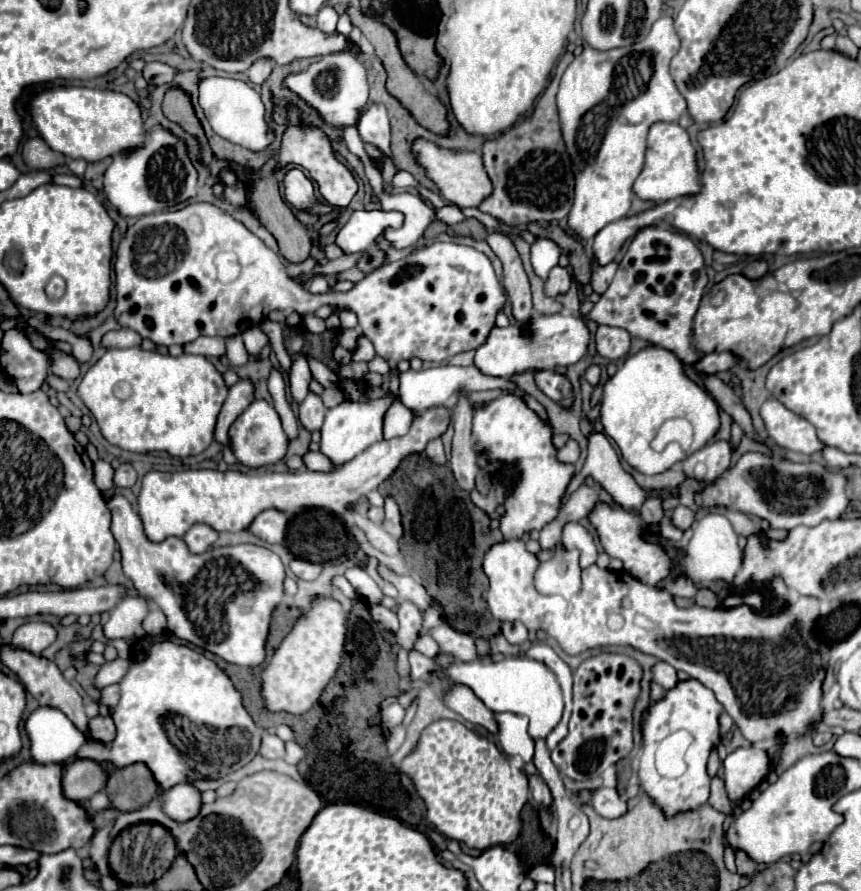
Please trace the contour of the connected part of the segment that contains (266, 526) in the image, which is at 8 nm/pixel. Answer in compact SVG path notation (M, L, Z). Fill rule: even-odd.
M266 510L266 512L256 516L256 520L252 522L252 526L248 530L252 534L256 534L258 538L262 538L264 542L278 544L278 542L284 540L286 522L288 522L286 514L282 514L278 510Z

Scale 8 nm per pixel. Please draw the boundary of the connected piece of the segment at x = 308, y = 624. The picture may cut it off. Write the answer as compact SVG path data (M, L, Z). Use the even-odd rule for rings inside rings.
M332 598L316 602L294 626L294 630L282 640L280 648L274 652L272 660L262 672L262 694L266 698L266 708L272 712L304 714L320 698L324 686L334 678L346 638L346 616L340 604Z

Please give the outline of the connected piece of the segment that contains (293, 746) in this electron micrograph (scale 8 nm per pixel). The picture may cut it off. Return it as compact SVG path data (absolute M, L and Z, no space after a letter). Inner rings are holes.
M294 740L292 742L286 742L286 762L288 764L298 764L300 760L304 760L306 756L306 750L302 746L298 746Z

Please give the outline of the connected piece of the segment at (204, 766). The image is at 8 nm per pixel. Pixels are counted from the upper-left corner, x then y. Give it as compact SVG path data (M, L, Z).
M172 640L154 642L150 654L142 662L130 662L126 676L120 680L120 702L114 708L112 718L116 722L114 742L110 746L84 744L76 756L96 762L108 760L120 768L144 762L152 770L162 790L168 790L180 782L222 778L246 766L258 754L262 740L262 728L254 724L242 706L240 692L234 688L232 680L216 666L216 662Z

